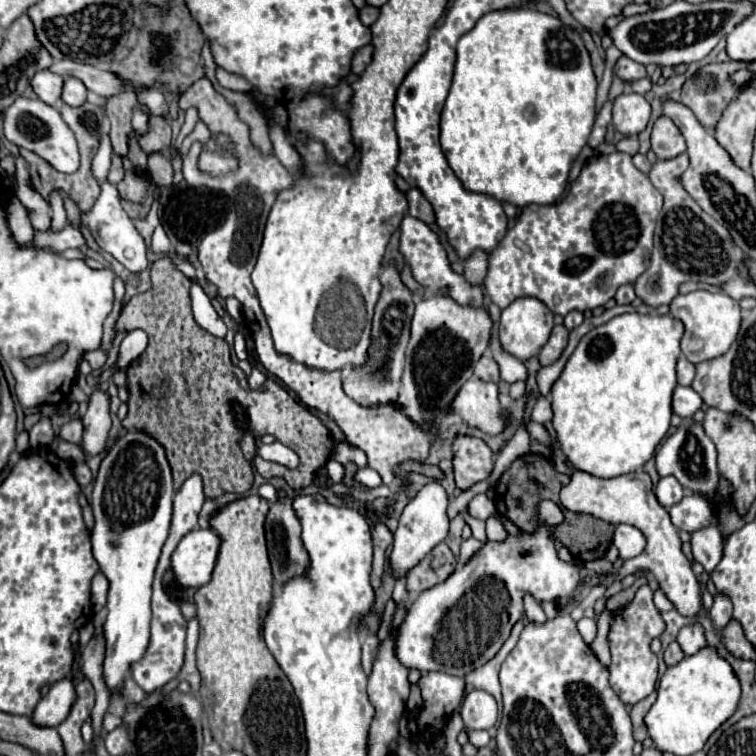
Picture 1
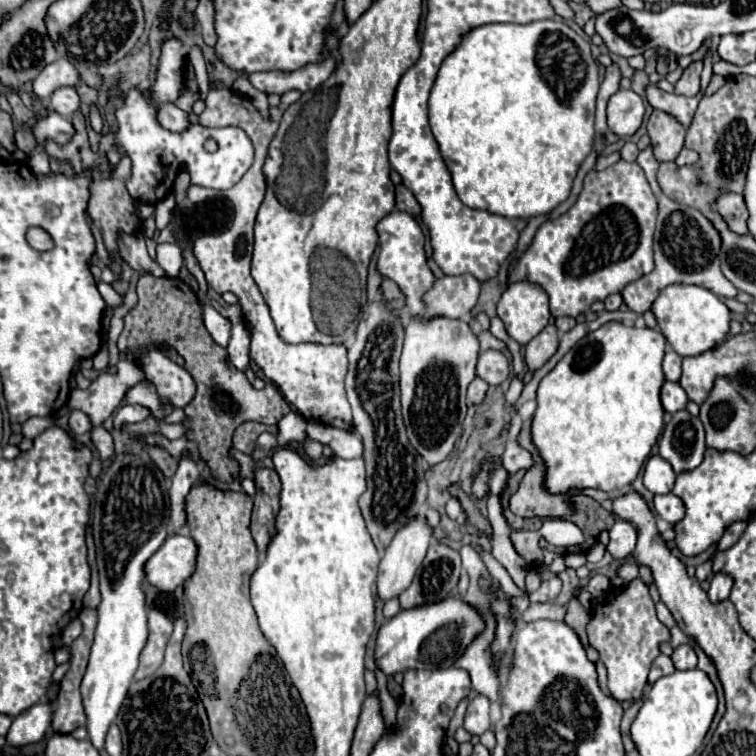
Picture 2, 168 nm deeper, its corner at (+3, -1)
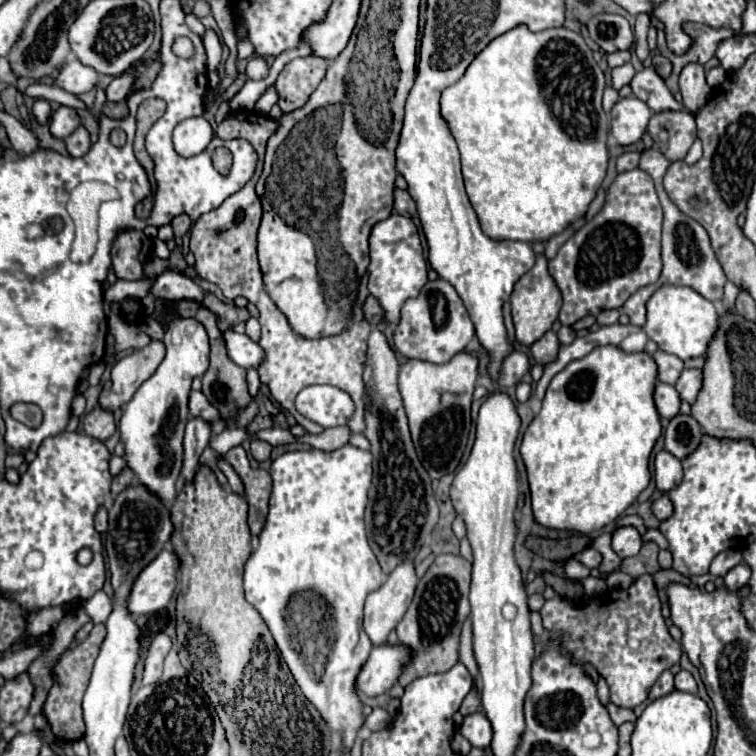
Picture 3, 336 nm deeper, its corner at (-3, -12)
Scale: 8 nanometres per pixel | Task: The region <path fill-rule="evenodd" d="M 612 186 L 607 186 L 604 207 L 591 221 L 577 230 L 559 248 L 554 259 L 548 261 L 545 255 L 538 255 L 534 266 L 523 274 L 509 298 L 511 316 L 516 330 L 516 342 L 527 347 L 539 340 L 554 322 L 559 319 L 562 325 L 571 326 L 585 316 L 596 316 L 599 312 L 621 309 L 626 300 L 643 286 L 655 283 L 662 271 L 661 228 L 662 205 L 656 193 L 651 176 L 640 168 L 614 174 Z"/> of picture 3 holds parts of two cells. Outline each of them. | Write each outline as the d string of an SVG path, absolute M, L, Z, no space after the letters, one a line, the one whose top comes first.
M640 168L614 174L612 186L607 186L604 207L591 221L577 230L559 248L554 259L549 261L550 276L556 281L562 293L563 306L559 312L562 325L571 326L585 316L596 316L599 312L621 309L626 300L643 286L655 283L662 271L661 228L662 205L656 193L651 176Z
M538 255L532 269L523 274L514 284L509 298L512 321L516 330L515 339L523 347L533 344L535 340L539 340L539 337L552 329L554 322L559 319L559 312L563 306L562 293L549 274L548 264L549 261L545 255Z

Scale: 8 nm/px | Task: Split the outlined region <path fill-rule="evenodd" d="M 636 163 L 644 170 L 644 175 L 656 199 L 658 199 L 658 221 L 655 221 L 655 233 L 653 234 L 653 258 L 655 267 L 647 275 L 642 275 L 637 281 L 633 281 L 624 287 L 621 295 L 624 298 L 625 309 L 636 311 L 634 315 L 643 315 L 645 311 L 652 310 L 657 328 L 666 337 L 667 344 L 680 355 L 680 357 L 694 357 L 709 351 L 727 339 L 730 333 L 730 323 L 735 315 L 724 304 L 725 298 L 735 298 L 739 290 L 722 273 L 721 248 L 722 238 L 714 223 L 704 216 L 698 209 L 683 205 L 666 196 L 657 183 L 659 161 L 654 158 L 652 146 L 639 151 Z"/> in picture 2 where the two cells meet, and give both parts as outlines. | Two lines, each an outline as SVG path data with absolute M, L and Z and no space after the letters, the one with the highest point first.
M652 146L639 151L636 163L644 170L644 175L656 199L658 199L658 221L655 221L655 233L653 234L653 258L655 267L647 275L642 275L637 281L633 281L624 287L621 295L624 298L625 309L636 311L634 315L643 315L651 309L654 301L662 289L668 285L697 285L709 289L720 298L735 298L739 290L722 273L721 248L722 238L714 223L704 216L698 209L683 205L666 196L657 183L659 161L654 158Z
M668 285L662 289L651 310L656 318L657 328L666 337L667 344L680 357L694 357L709 351L727 339L730 323L735 315L724 304L724 299L709 289L697 285Z

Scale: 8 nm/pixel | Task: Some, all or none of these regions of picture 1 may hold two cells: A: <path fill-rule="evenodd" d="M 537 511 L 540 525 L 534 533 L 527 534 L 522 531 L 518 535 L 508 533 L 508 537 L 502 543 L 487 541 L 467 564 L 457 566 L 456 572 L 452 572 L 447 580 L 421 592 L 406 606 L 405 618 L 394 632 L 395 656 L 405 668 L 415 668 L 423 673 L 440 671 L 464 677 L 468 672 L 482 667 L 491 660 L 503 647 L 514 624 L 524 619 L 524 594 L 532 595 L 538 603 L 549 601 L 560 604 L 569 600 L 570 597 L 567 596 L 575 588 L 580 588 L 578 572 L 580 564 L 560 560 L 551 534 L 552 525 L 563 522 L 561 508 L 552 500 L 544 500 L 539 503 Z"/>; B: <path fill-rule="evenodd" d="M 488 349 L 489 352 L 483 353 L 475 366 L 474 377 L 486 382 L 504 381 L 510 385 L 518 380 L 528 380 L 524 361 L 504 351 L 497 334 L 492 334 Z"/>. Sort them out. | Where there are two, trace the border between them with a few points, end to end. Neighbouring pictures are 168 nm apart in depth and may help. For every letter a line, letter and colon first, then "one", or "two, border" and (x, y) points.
A: one
B: two, border (490, 352), (498, 366), (500, 380)

